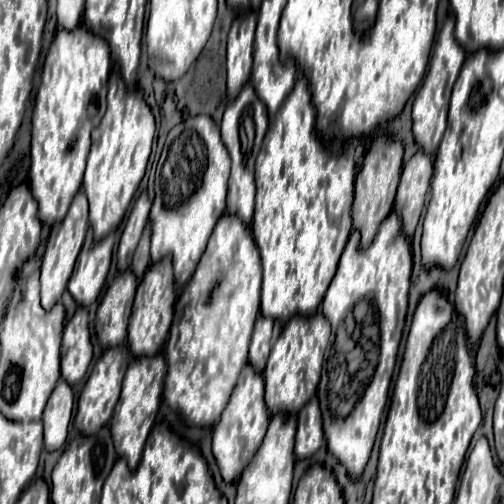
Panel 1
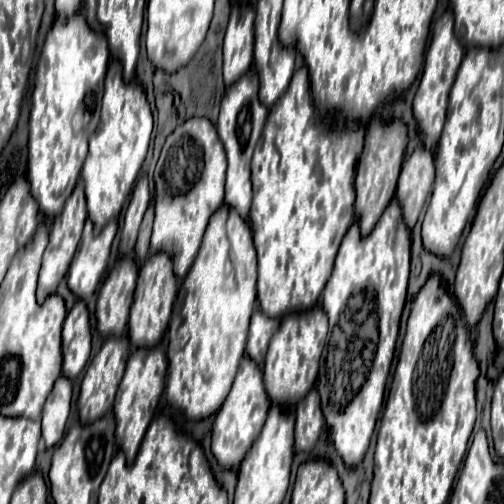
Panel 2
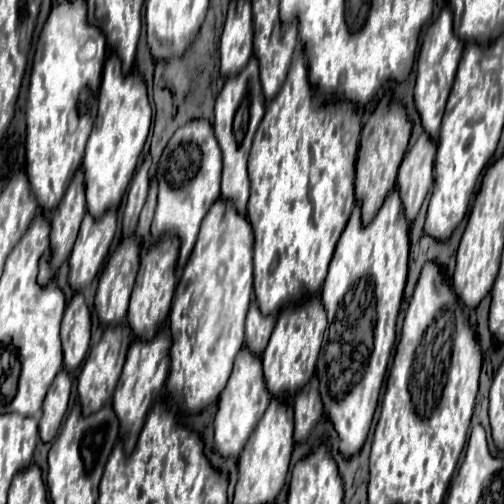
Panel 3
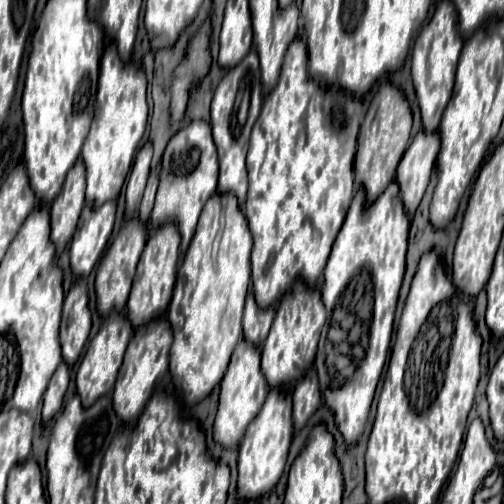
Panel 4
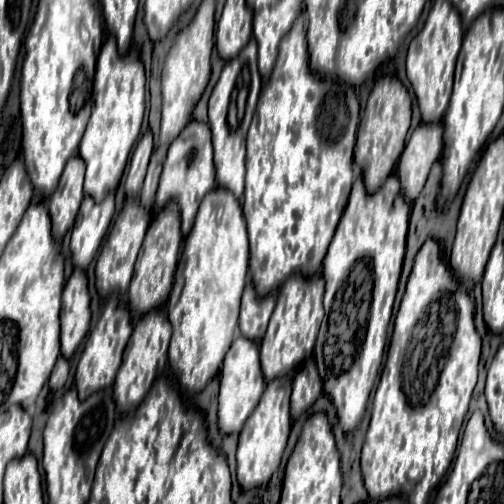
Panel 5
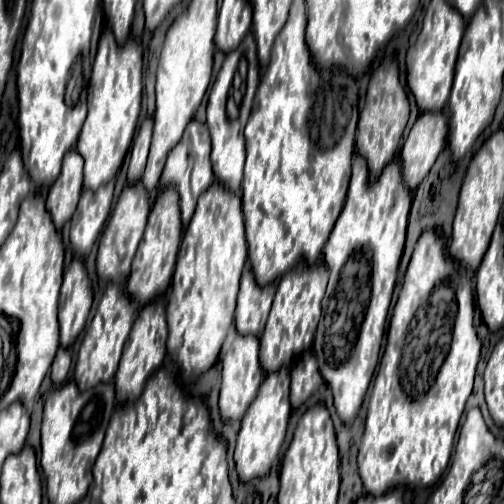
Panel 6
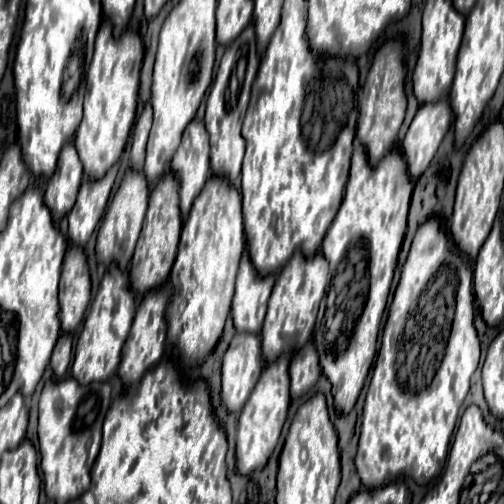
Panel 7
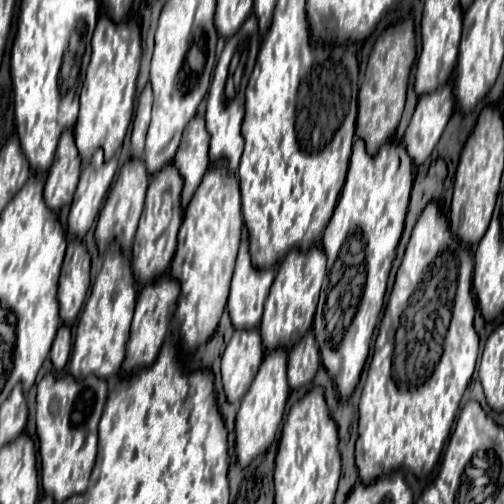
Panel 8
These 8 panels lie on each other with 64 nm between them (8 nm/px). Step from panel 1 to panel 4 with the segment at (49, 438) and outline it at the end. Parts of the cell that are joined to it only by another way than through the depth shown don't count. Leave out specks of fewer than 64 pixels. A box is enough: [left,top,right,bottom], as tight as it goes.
[42,362,70,422]

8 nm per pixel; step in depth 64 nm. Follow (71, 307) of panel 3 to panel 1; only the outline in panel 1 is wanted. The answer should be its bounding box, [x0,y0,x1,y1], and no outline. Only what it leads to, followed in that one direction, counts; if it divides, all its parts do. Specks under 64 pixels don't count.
[62,306,92,384]

